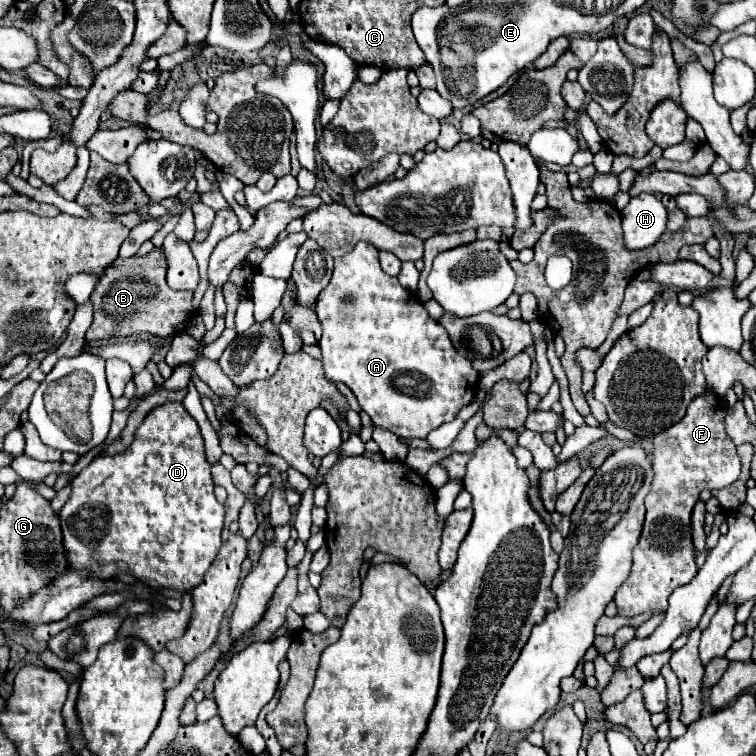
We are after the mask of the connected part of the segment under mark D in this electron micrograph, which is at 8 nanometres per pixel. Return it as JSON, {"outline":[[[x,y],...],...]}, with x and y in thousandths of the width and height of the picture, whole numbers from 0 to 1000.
{"outline":[[[206,537],[198,542],[169,595],[122,608],[93,643],[93,659],[79,675],[93,751],[122,751],[132,765],[153,765],[156,757],[169,757],[198,772],[198,778],[254,780],[265,772],[294,722],[291,706],[299,693],[299,672],[283,659],[283,638],[265,566],[246,545],[238,545],[238,537]]]}

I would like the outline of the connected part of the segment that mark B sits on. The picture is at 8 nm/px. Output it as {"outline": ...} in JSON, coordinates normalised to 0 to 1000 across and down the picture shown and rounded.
{"outline":[[[209,328],[193,339],[151,344],[140,354],[119,397],[124,399],[124,426],[114,439],[114,450],[172,444],[177,439],[198,439],[209,447],[222,447],[249,431],[249,418],[254,413],[254,386],[233,386],[222,381],[220,344],[217,333]]]}

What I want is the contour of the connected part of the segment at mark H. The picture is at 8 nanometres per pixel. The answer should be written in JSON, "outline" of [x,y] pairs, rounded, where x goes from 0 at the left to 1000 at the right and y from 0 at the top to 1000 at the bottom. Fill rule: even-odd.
{"outline":[[[849,254],[823,275],[825,325],[831,331],[847,331],[868,323],[881,307],[884,278],[860,254]]]}

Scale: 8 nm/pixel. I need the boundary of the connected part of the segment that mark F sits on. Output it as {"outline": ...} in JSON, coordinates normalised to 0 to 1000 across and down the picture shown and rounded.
{"outline":[[[931,519],[915,534],[910,537],[910,545],[899,561],[892,561],[889,566],[873,571],[865,577],[865,598],[862,598],[862,622],[865,635],[860,640],[860,651],[854,656],[854,688],[849,696],[847,714],[839,725],[839,743],[833,762],[820,772],[812,796],[820,815],[844,815],[852,810],[860,812],[878,812],[884,804],[884,788],[897,775],[910,772],[921,759],[921,733],[918,733],[918,717],[915,717],[915,672],[923,664],[923,656],[929,648],[947,648],[966,643],[976,627],[979,627],[979,606],[974,601],[974,590],[963,582],[958,571],[958,556],[960,550],[960,534],[955,526],[950,526],[942,519]]]}

